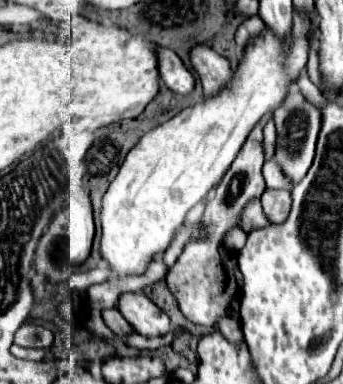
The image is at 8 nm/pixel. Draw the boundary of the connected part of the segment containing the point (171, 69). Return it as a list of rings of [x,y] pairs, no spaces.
[[[160,48],[158,50],[158,68],[160,68],[160,78],[162,82],[176,94],[190,94],[196,86],[196,78],[192,70],[184,66],[184,62],[178,58],[174,50]]]

